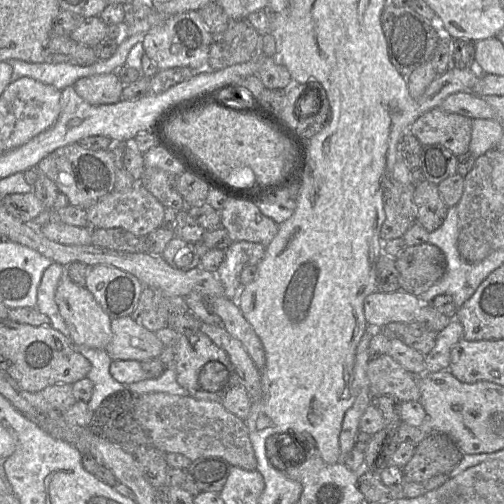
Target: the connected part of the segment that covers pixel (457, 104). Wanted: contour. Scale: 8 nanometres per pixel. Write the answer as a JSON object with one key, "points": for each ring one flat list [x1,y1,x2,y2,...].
{"points":[[471,91,449,95,439,106,447,112,457,113,471,119,498,119,492,107]]}

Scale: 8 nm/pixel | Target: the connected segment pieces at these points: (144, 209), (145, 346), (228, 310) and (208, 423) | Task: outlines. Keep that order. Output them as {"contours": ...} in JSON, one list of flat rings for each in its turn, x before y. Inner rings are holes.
{"contours":[[[135,181,128,190,113,190,86,208,90,228,122,228,136,236,145,236,160,228,165,207,140,181]],[[131,316,112,319,111,331,112,339,105,351,112,360,155,359,165,347,155,332,139,325]],[[226,296,211,298,213,298,213,306,222,320,222,326,242,342,254,364,261,371,266,361,263,344,251,324,243,316,236,300]],[[164,392,138,396,134,418,151,438,151,445,164,453,179,453,195,461,201,457,220,457,247,471,257,470,257,459,246,422,225,409,221,402]]]}

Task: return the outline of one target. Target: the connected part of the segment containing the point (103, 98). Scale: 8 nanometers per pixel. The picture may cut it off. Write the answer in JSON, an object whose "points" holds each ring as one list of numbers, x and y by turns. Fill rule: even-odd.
{"points":[[116,73,83,77,74,84,76,93,91,105,115,104,122,99,123,83]]}

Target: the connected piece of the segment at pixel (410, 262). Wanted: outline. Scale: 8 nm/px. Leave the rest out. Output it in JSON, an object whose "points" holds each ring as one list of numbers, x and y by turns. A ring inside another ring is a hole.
{"points":[[423,243,406,247,396,258,400,290,420,296,445,274,447,261,436,245]]}

